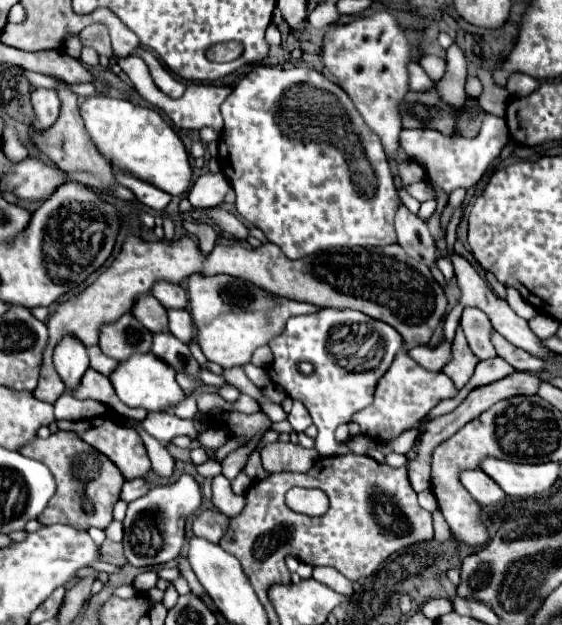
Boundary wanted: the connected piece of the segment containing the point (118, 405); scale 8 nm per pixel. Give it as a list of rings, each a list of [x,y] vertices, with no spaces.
[[[89,369],[83,379],[81,379],[81,385],[79,385],[79,391],[71,391],[71,395],[79,397],[79,399],[95,399],[103,405],[109,405],[113,411],[117,411],[119,415],[125,415],[129,419],[137,419],[137,421],[143,421],[147,417],[147,411],[143,409],[131,409],[127,407],[115,393],[111,381],[105,377],[105,375],[99,375],[97,371]]]

